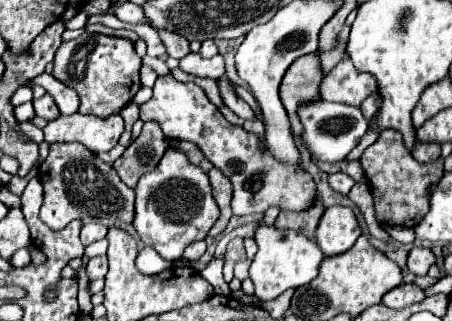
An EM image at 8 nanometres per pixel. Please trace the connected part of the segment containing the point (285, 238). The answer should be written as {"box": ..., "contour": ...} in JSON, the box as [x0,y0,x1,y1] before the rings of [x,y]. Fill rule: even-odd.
{"box":[250,222,324,302],"contour":[[[264,222],[256,230],[256,242],[260,256],[254,256],[250,266],[250,280],[254,282],[254,296],[260,302],[278,298],[288,288],[298,288],[310,284],[318,276],[320,262],[324,260],[322,250],[300,232],[280,230],[276,226],[266,226]]]}

